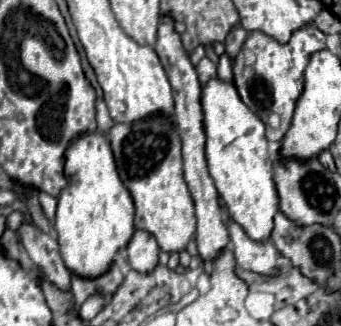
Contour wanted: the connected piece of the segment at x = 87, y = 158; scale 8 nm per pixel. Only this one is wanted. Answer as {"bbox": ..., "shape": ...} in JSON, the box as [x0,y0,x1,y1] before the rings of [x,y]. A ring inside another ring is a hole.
{"bbox":[55,132,135,280],"shape":[[[95,132],[79,136],[67,148],[65,166],[73,176],[57,200],[55,230],[59,252],[69,272],[79,278],[95,280],[111,270],[117,252],[129,244],[129,236],[135,232],[133,200],[117,174],[113,152],[105,134]]]}

